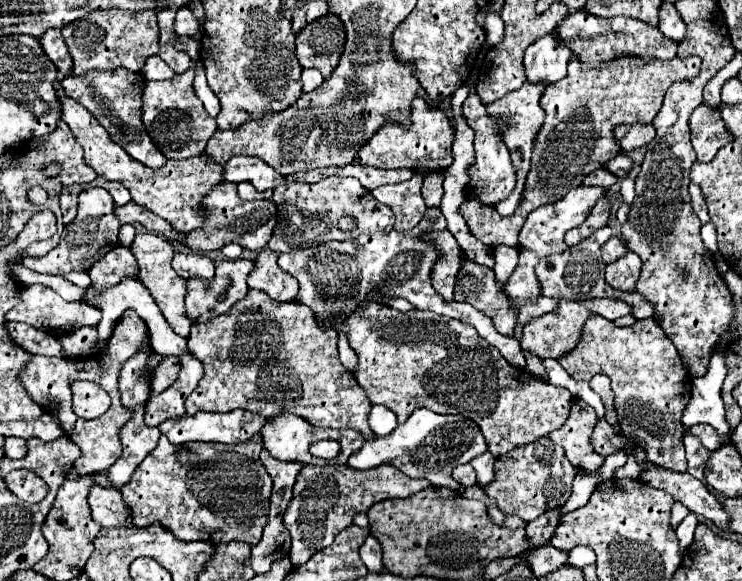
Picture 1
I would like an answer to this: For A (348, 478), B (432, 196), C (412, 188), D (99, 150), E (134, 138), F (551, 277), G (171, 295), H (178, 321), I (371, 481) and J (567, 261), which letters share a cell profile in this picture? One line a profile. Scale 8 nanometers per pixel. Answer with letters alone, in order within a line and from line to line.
A I
B
C
D
E
F J
G H

